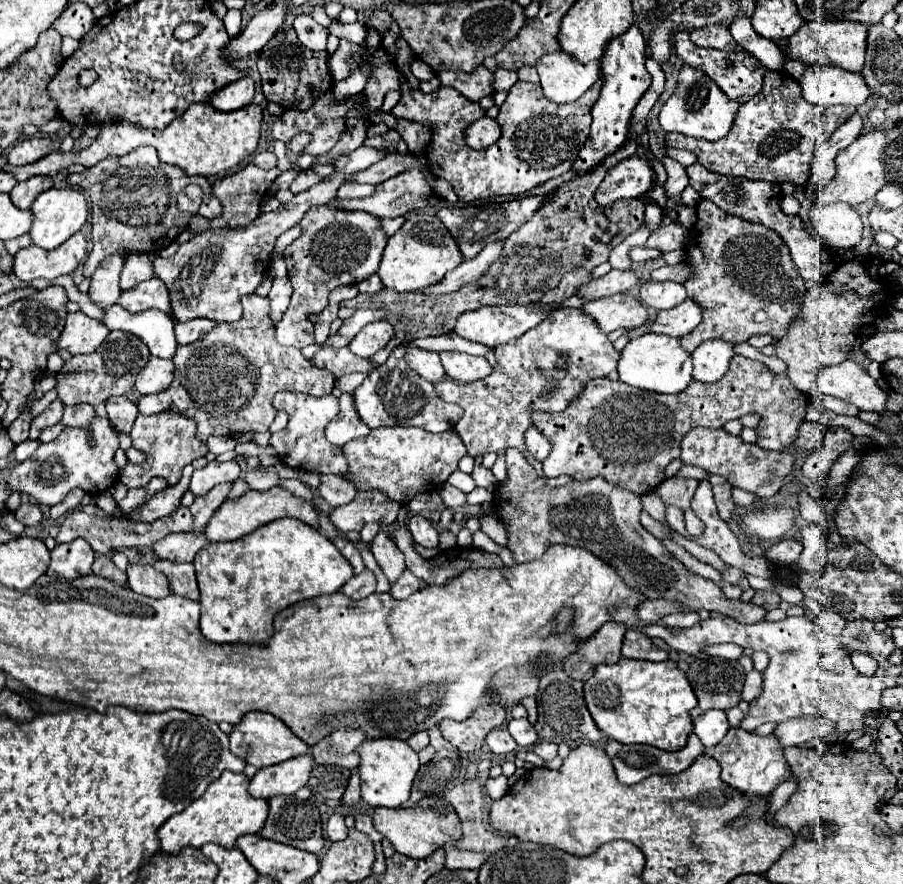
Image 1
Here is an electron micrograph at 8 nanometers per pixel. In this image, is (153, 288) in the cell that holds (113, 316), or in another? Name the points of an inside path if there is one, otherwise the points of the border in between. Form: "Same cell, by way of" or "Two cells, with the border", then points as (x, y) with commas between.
Two cells, with the border (120, 303), (121, 306), (124, 309), (126, 309), (127, 312), (130, 313), (136, 314), (147, 310), (160, 310), (164, 313), (167, 313), (172, 318)

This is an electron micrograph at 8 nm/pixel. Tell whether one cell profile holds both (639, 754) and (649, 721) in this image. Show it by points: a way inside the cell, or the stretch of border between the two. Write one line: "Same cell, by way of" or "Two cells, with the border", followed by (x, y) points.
Two cells, with the border (605, 739), (618, 741), (618, 743), (623, 743), (624, 745), (644, 744), (662, 749), (662, 751), (679, 751), (686, 746), (688, 737), (693, 732)

